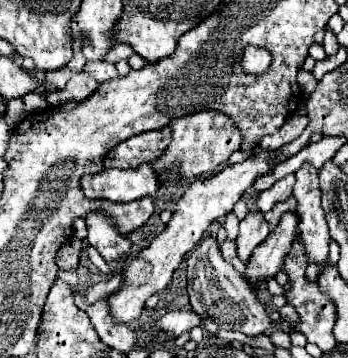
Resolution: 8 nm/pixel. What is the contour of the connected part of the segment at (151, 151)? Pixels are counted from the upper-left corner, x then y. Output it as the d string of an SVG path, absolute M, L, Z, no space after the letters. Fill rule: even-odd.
M164 126L160 130L150 130L120 142L106 156L106 168L136 168L144 162L154 162L164 154L172 140L172 128Z

